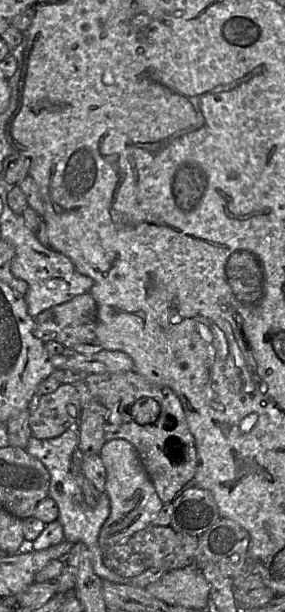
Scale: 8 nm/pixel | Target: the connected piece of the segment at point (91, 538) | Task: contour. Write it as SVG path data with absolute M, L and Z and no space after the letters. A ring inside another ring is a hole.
M69 428L60 436L51 439L38 439L31 436L25 449L31 456L38 459L46 467L50 474L48 497L53 499L59 510L58 521L64 530L64 540L72 544L84 543L90 552L90 560L96 575L102 580L108 580L116 584L131 584L132 578L123 577L107 568L103 563L103 549L99 545L98 538L104 522L110 515L110 500L106 493L102 493L98 504L91 508L87 505L81 487L74 476L74 456L78 450L78 432L76 428Z

